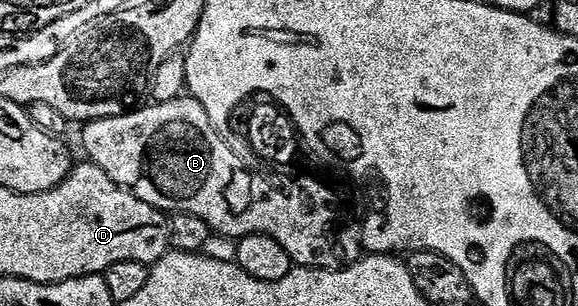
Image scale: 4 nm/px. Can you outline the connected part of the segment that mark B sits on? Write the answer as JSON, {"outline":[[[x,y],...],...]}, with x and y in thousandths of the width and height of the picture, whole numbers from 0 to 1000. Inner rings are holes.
{"outline":[[[315,320],[311,327],[298,327],[296,333],[282,333],[280,340],[260,337],[256,346],[246,346],[232,363],[218,366],[213,379],[194,379],[192,386],[178,386],[176,392],[156,392],[142,418],[147,422],[140,431],[140,471],[147,480],[149,503],[154,507],[149,513],[159,533],[168,536],[171,556],[180,556],[209,614],[223,618],[242,654],[254,660],[261,673],[268,673],[282,696],[298,699],[301,693],[315,693],[317,699],[337,699],[337,712],[351,712],[351,725],[358,725],[363,761],[377,771],[415,778],[446,758],[457,771],[476,778],[476,791],[483,791],[483,804],[490,804],[490,817],[497,817],[497,830],[516,876],[564,876],[574,889],[583,889],[588,876],[604,876],[616,850],[623,850],[628,833],[628,801],[619,748],[583,745],[583,706],[576,696],[576,680],[566,657],[547,654],[535,627],[514,627],[509,641],[498,641],[490,618],[478,614],[472,605],[478,598],[467,578],[455,575],[448,562],[433,562],[426,549],[424,533],[400,490],[400,477],[393,477],[393,464],[386,464],[386,451],[375,435],[372,412],[365,399],[365,386],[358,386],[358,359],[351,359],[351,346],[341,327]]]}

